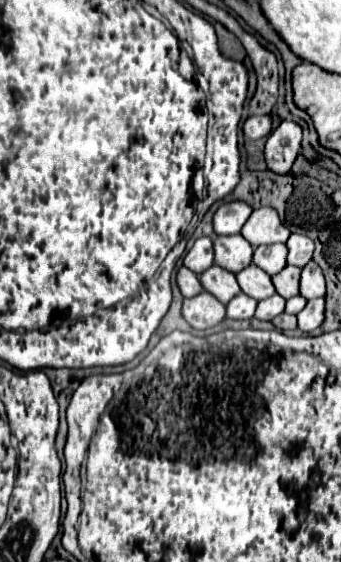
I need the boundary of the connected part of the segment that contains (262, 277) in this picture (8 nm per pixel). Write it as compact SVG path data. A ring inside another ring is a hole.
M250 265L250 267L242 269L240 273L236 273L236 281L238 281L242 293L250 295L256 301L272 297L276 293L274 285L270 281L270 275L266 275L266 271L262 271L256 265Z

